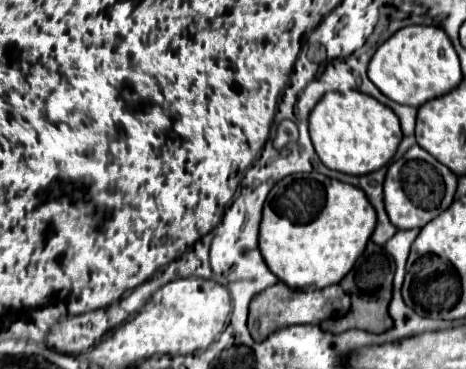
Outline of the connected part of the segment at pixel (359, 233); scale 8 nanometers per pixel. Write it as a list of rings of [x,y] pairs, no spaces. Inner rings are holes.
[[[318,172],[308,174],[290,174],[272,186],[268,198],[262,208],[262,222],[260,222],[260,252],[266,266],[280,278],[280,282],[288,284],[294,290],[304,288],[324,288],[328,284],[340,282],[356,264],[358,256],[364,252],[372,232],[376,226],[376,212],[368,202],[366,194],[340,180],[332,180]]]

